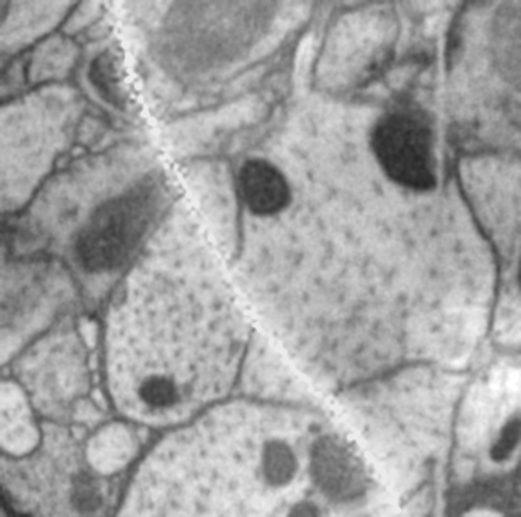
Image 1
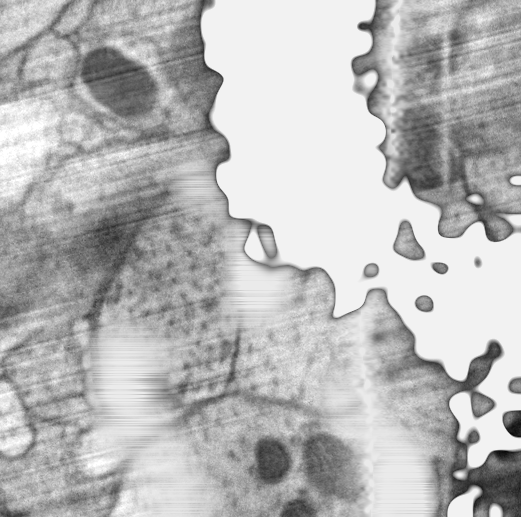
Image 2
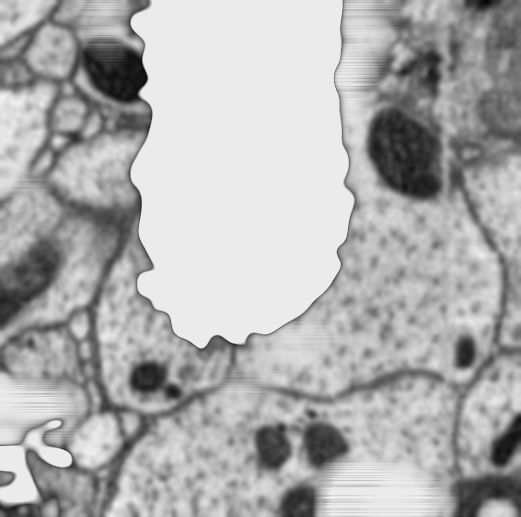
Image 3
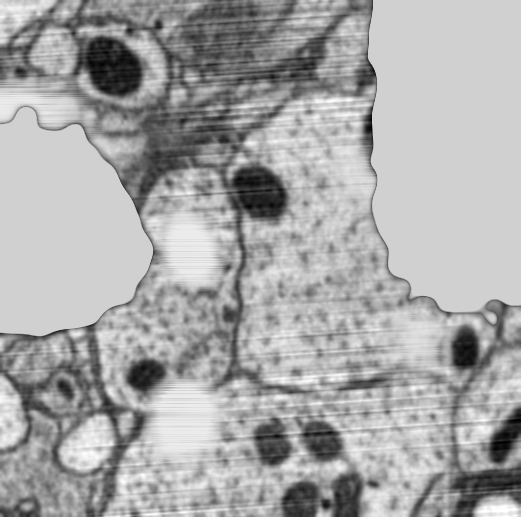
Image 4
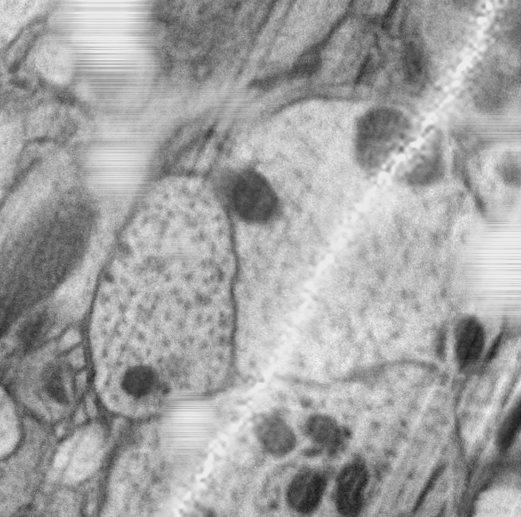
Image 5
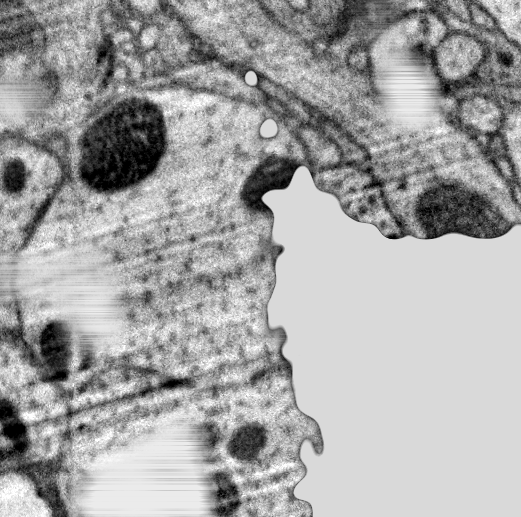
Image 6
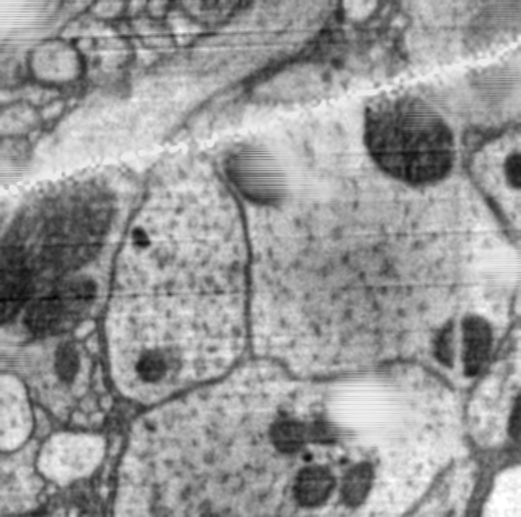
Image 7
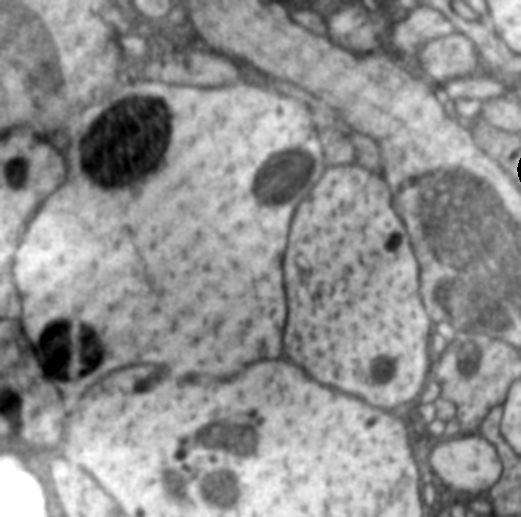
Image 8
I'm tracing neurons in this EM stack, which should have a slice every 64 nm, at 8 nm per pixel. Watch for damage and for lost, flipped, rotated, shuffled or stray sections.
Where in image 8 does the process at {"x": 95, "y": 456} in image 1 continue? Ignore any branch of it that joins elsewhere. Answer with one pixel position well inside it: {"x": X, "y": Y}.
{"x": 466, "y": 464}

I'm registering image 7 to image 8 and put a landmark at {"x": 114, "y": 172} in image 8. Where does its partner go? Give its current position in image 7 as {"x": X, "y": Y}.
{"x": 418, "y": 167}

